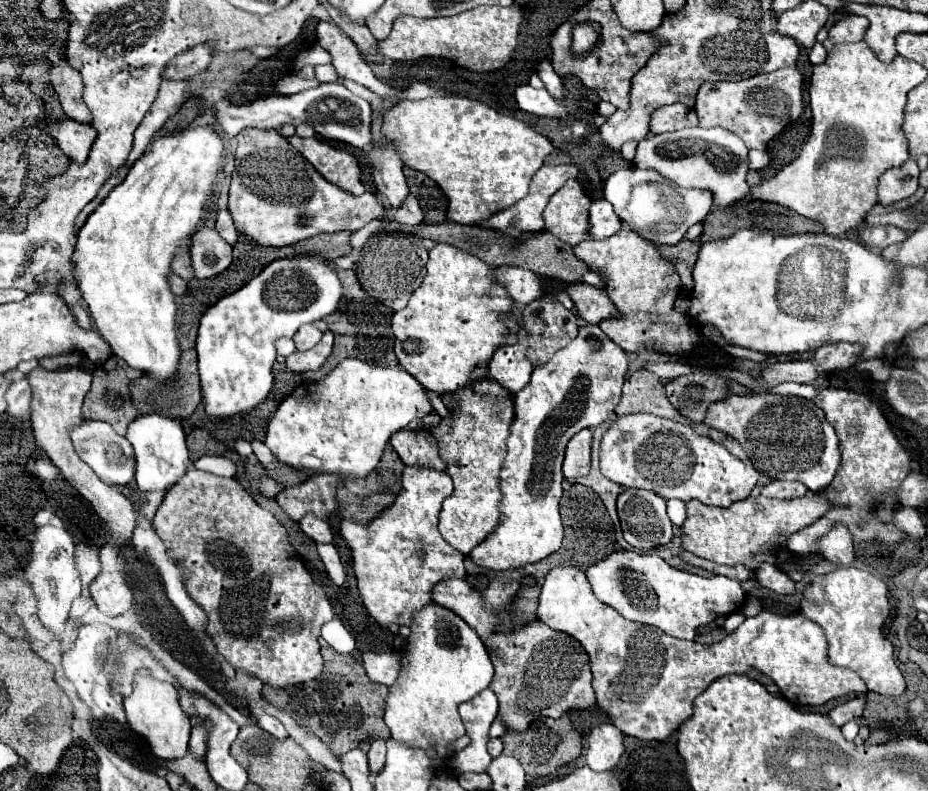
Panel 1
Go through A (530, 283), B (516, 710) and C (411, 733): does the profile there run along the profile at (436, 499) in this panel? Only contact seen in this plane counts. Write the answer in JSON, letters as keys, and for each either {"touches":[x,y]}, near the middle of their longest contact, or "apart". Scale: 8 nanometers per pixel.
{"A":"apart","B":{"touches":[444,580]},"C":{"touches":[419,610]}}

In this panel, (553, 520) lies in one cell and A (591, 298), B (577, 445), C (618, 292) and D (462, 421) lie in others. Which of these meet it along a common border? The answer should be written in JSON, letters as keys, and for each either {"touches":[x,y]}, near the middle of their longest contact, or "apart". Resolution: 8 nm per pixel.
{"A":{"touches":[590,323]},"B":{"touches":[567,445]},"C":{"touches":[610,339]},"D":{"touches":[499,480]}}

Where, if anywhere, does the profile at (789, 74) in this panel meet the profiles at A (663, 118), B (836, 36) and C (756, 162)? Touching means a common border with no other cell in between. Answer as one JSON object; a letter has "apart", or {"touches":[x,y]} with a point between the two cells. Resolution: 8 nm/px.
{"A":{"touches":[696,115]},"B":"apart","C":{"touches":[757,149]}}

